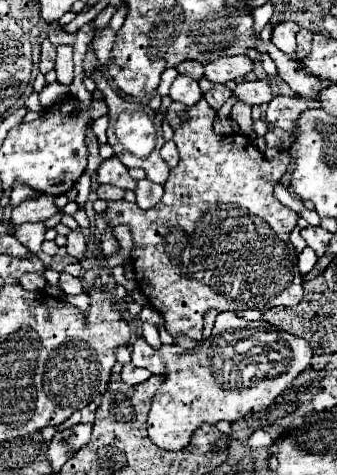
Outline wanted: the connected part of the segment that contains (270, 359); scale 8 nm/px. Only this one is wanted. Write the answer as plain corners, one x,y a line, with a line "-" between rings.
220,313
218,319
216,319
214,331
216,331
216,333
214,333
214,337
212,337
212,343
208,343
208,345
204,343
204,345
200,345
198,349
190,349
190,351
184,351
184,353
180,353
176,345
162,345
162,349
154,351
142,337
132,345
132,363
134,363
134,365
144,367
144,369
148,369
148,371
152,371
152,373
164,373
164,375
166,375
166,381
160,385
160,389
156,391
156,395
154,395
154,399
152,399
152,409
150,409
150,415
148,415
148,433
150,433
150,439
152,439
152,443
158,445
160,449
166,449
166,451
182,451
182,449
186,449
188,443
190,443
192,433
194,433
202,423
210,423
210,425
216,425
218,421
234,423
234,421
238,421
238,419
244,419
244,417
250,417
250,415
258,413
258,411
270,409
270,407
276,403
276,397
280,397
280,395
292,385
292,381
310,365
310,359
312,359
312,355
314,355
314,351
312,351
312,347
310,347
310,343
308,343
306,339
294,337
294,335
290,335
290,333
286,333
286,331
280,331
280,329
276,329
274,325
266,323
266,321
246,321
246,319
240,319
240,317
236,317
234,313

